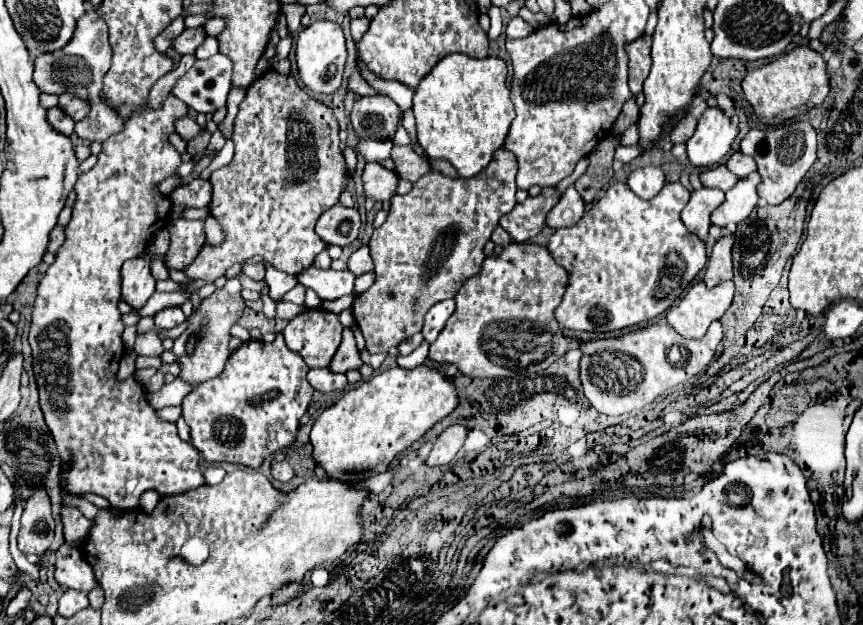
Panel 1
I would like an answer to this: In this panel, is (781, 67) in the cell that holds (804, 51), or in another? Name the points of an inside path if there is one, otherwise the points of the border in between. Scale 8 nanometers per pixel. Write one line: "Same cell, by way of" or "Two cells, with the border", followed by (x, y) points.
Same cell, by way of (795, 62)

